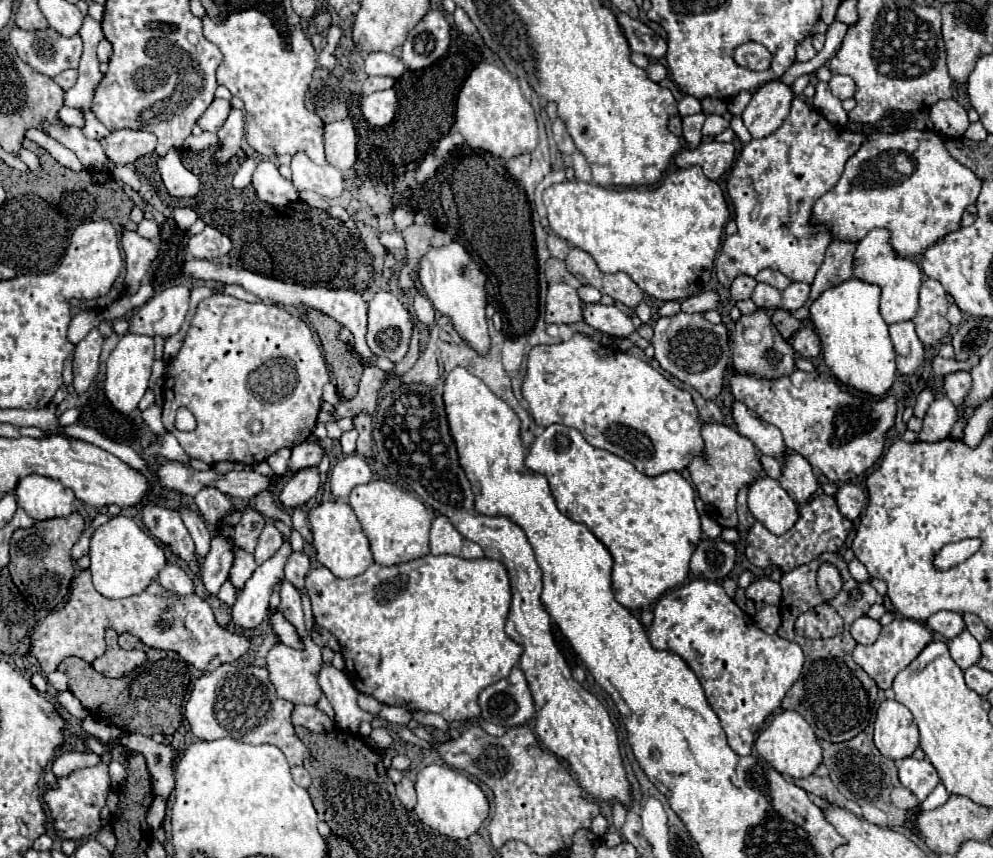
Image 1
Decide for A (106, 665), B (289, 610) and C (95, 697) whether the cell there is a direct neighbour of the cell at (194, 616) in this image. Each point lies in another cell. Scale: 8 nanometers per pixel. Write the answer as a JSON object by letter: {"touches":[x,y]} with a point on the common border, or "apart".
{"A":{"touches":[106,642]},"B":"apart","C":{"touches":[155,647]}}

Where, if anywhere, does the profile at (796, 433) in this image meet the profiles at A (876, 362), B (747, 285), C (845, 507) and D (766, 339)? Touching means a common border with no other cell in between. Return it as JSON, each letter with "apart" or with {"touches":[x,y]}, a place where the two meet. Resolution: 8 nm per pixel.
{"A":{"touches":[853,389]},"B":"apart","C":{"touches":[847,481]},"D":{"touches":[762,377]}}

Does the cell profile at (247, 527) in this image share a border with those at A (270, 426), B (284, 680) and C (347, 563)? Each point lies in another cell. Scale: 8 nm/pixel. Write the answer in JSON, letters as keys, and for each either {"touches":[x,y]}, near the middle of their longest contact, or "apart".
{"A":"apart","B":"apart","C":"apart"}

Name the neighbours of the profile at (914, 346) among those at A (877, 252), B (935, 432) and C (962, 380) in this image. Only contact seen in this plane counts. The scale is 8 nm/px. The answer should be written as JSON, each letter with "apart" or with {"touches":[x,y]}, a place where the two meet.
{"A":{"touches":[900,322]},"B":"apart","C":"apart"}

